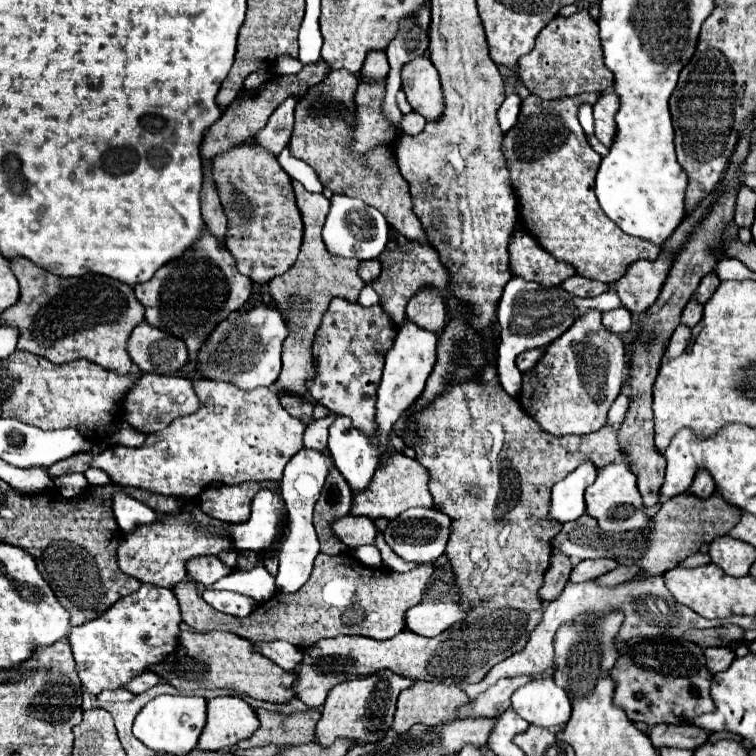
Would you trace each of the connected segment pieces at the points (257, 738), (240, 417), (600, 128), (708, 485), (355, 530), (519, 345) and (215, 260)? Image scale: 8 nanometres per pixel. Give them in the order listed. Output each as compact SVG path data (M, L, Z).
M259 708L257 716L261 720L259 730L247 738L241 740L237 746L239 748L255 748L255 746L267 746L267 744L277 744L277 746L293 746L293 744L309 744L315 740L315 724L319 720L319 710L309 710L309 712L295 712L291 716L283 716L279 712L269 712Z
M197 374L191 376L191 382L203 404L195 414L183 416L171 422L171 426L167 426L163 432L147 436L143 446L139 448L111 446L103 454L97 454L91 466L105 470L111 476L111 482L115 484L135 486L167 496L189 496L189 498L195 498L211 482L221 482L229 486L243 482L263 482L263 480L281 482L285 464L303 448L305 424L299 418L287 414L287 410L281 408L277 394L271 392L269 388L255 388L245 392L231 384L197 378Z
M613 90L603 92L603 96L593 106L595 116L595 136L603 146L611 146L615 138L615 114L619 110L619 96L613 94Z
M699 470L695 474L695 480L689 490L691 490L691 494L699 494L699 498L707 498L715 490L715 480L711 478L711 474L707 470Z
M343 516L337 522L333 522L333 532L339 536L341 542L345 542L349 548L375 544L377 528L369 518L363 516Z
M519 276L511 278L505 286L503 298L499 300L497 308L497 322L499 322L499 344L497 344L497 372L503 389L512 397L516 397L521 389L523 374L515 366L515 358L533 348L545 348L555 338L559 338L565 330L573 326L573 322L587 314L589 310L613 310L619 308L621 300L615 290L595 298L579 298L565 292L561 286L545 288L537 282L527 282Z
M203 228L199 240L185 254L163 264L149 282L137 284L133 290L137 300L145 306L145 320L151 326L183 338L189 348L189 360L195 360L197 350L203 344L203 338L211 334L211 328L247 302L251 280L239 274L225 244Z

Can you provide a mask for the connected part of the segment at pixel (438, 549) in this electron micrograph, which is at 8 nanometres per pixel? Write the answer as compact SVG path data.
M409 508L389 522L383 536L391 550L407 562L433 562L445 552L445 544L449 540L451 520L447 514L435 508Z

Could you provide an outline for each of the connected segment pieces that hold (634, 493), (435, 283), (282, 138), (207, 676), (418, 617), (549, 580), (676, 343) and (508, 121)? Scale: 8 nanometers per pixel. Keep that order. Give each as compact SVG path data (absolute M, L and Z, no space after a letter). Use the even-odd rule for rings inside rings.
M613 462L597 472L597 480L585 490L585 504L587 504L587 514L599 522L601 530L627 532L643 528L651 522L643 506L641 494L637 490L637 478L629 472L625 462Z
M389 230L389 242L385 246L385 250L381 252L381 256L377 258L381 262L381 274L379 278L375 278L371 282L373 290L379 294L381 298L381 306L383 310L387 310L387 314L393 318L393 322L397 326L401 326L403 318L405 318L405 304L409 302L409 298L423 286L433 286L435 290L439 290L447 300L451 298L449 294L449 274L445 270L445 266L441 266L439 262L439 254L433 246L425 246L421 242L409 240L403 234L399 234L397 230Z
M291 96L287 98L269 118L269 122L265 124L265 128L261 128L251 142L255 142L257 146L267 148L275 158L281 154L281 150L289 144L291 138L291 128L293 128L293 110L295 110L297 100Z
M181 632L179 648L149 670L185 692L195 688L229 688L241 692L241 696L251 696L275 704L287 704L295 698L295 672L283 670L281 666L259 654L249 640L239 638L231 632Z
M421 602L405 612L405 628L421 636L437 636L465 618L465 608L457 602Z
M553 550L553 556L551 556L551 566L545 574L545 584L541 588L541 598L543 600L553 600L557 598L567 580L569 580L569 574L571 574L571 560L567 554L563 554L561 550Z
M677 326L677 330L673 332L673 336L671 336L671 340L669 340L669 344L667 344L667 348L665 348L665 356L667 358L675 358L675 356L679 356L685 348L687 348L687 342L689 342L689 336L691 334L691 330L685 326Z
M509 94L505 98L505 102L503 102L503 106L497 112L503 132L509 132L515 126L517 116L519 116L519 110L521 110L521 98L517 94Z

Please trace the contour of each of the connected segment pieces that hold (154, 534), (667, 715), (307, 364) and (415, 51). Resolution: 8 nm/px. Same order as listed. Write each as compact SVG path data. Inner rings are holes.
M191 500L183 506L183 514L179 516L171 516L159 524L153 526L139 526L133 532L125 534L121 548L117 550L117 564L119 568L137 578L143 584L155 584L161 588L173 588L175 584L183 582L187 578L187 570L185 570L185 562L189 558L195 556L207 556L207 554L219 554L223 550L231 548L231 540L227 536L223 536L227 524L221 524L219 520L209 520L197 500ZM195 526L215 526L215 534L207 534L197 530Z
M635 638L631 644L621 644L621 656L611 670L615 678L615 704L621 706L633 722L645 722L647 726L657 724L691 724L697 716L713 712L715 704L711 700L711 680L713 674L705 668L705 654L697 644L683 638Z
M293 182L293 190L297 196L297 206L301 210L303 216L303 244L301 244L301 252L295 260L295 264L285 272L275 276L269 282L269 292L273 302L277 304L277 308L281 310L287 328L289 328L289 336L287 342L283 344L283 370L275 382L277 390L285 390L285 392L295 392L303 398L307 398L309 402L315 402L309 398L305 382L311 376L311 368L313 368L313 354L311 354L311 344L313 344L313 336L319 328L321 316L327 312L329 302L335 296L347 298L347 300L357 300L359 292L363 290L363 286L367 284L363 278L359 278L357 274L357 266L359 260L353 258L333 258L327 254L327 248L323 244L321 238L321 230L329 212L329 200L323 194L311 194L307 192L299 182Z
M423 6L421 10L405 16L401 22L399 22L399 32L395 34L395 38L391 40L391 46L387 46L387 58L389 58L389 64L391 64L391 70L389 70L389 76L387 76L387 96L385 96L385 104L383 104L383 114L387 116L387 120L399 130L401 134L401 116L411 112L413 108L409 106L403 90L401 90L401 70L405 64L409 64L411 60L415 60L417 56L423 56L427 52L427 46L429 46L429 22L431 22L431 12L429 12L429 6ZM395 94L397 94L397 102L395 102ZM401 112L403 114L401 114Z

